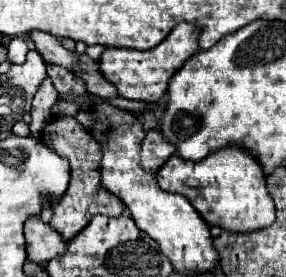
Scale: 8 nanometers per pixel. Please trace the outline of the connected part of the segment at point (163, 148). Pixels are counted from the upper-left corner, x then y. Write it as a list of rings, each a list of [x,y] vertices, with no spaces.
[[[150,130],[142,142],[142,158],[140,158],[140,166],[148,172],[156,172],[172,154],[174,154],[174,146],[170,146],[160,130]]]

